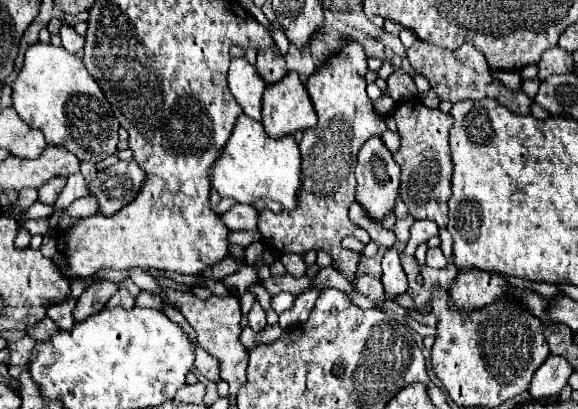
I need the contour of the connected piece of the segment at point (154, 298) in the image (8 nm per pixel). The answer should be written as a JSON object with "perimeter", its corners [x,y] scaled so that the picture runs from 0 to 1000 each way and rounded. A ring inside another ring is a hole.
{"perimeter":[[[246,709],[239,724],[235,724],[235,748],[246,748],[246,753],[273,753],[280,758],[280,729],[266,714],[256,714],[256,709]]]}

